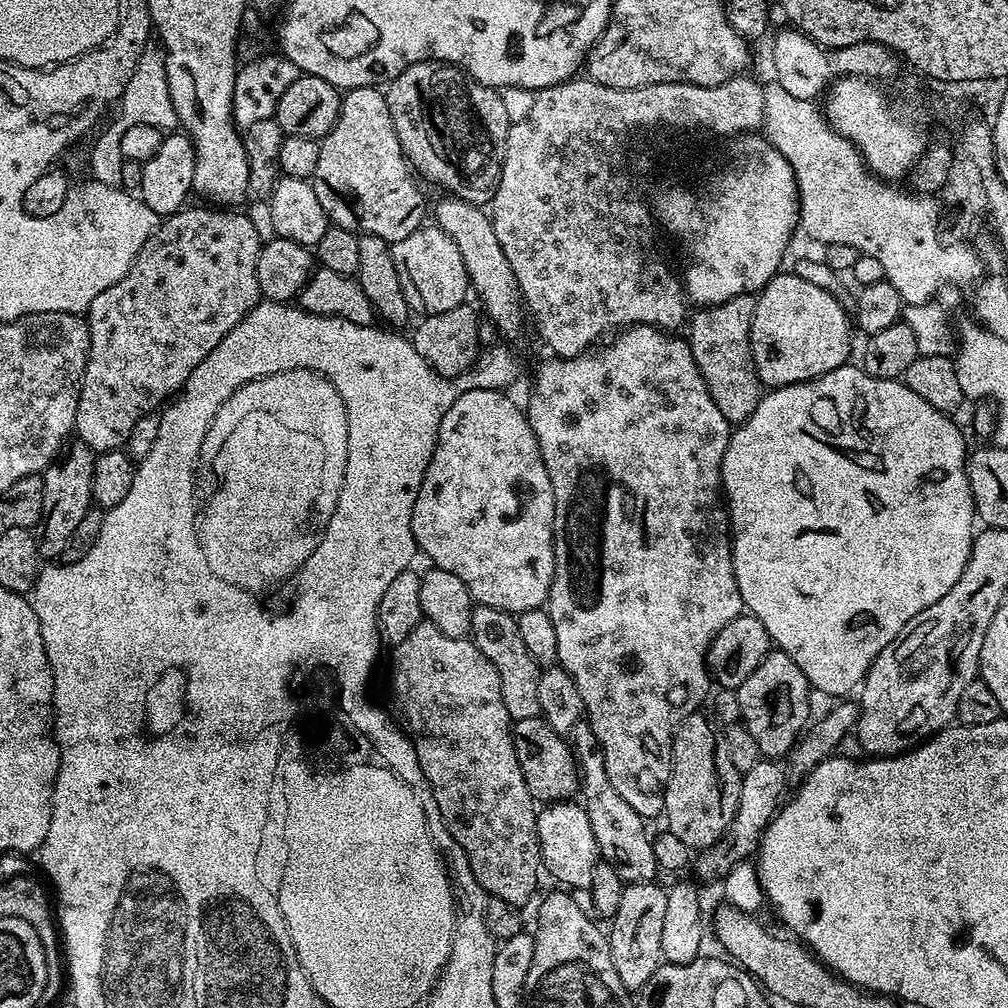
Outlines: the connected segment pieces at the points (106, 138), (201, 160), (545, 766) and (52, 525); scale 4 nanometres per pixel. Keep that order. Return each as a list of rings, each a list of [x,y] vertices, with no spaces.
[[[150,42],[136,57],[136,64],[132,67],[132,73],[126,82],[124,93],[121,94],[118,101],[120,113],[109,122],[108,129],[93,142],[92,153],[88,156],[88,164],[92,167],[91,179],[95,183],[114,188],[114,182],[118,182],[117,180],[110,180],[110,176],[114,176],[114,156],[112,154],[116,148],[116,157],[124,158],[122,134],[126,130],[130,130],[130,126],[138,126],[139,124],[165,126],[164,124],[175,125],[177,123],[174,102],[170,102],[170,86],[168,85],[168,71],[166,70],[167,57],[163,44],[159,42]]]
[[[192,116],[192,120],[179,120],[178,124],[192,139],[196,151],[192,192],[204,199],[201,201],[228,210],[235,209],[244,199],[249,199],[250,170],[246,162],[244,137],[232,116],[224,116],[224,120],[212,120],[212,116]]]
[[[540,716],[515,721],[512,725],[512,741],[518,766],[522,766],[522,774],[526,778],[526,786],[532,792],[533,800],[568,802],[575,797],[572,795],[577,795],[580,774],[573,745],[565,737],[559,736],[549,724],[545,724]]]
[[[72,438],[56,453],[55,460],[42,473],[42,514],[36,545],[45,561],[52,562],[63,557],[74,530],[78,530],[78,522],[82,522],[88,509],[93,507],[92,479],[96,457],[97,453],[84,445],[79,438]]]

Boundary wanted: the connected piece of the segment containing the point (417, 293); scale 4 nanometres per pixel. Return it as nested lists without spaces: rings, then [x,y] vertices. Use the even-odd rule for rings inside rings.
[[[422,226],[414,234],[395,241],[391,245],[394,266],[398,266],[398,282],[402,282],[402,290],[406,294],[406,302],[413,313],[420,312],[421,317],[434,314],[446,314],[446,310],[463,305],[470,296],[470,285],[466,266],[462,262],[462,254],[458,254],[458,246],[438,226]]]

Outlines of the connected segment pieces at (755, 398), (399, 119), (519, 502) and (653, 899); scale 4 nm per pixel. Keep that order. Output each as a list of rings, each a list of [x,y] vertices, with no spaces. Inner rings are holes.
[[[751,295],[735,296],[721,304],[709,304],[701,307],[700,312],[687,325],[687,342],[692,347],[694,362],[706,382],[706,390],[710,390],[710,398],[714,398],[714,406],[722,410],[722,418],[726,418],[729,425],[739,426],[747,422],[750,414],[758,406],[762,395],[760,376],[756,372],[756,363],[752,357],[752,343],[750,342],[750,330],[752,329],[752,315],[756,309],[756,301]]]
[[[423,60],[402,70],[387,85],[386,95],[409,165],[421,177],[445,188],[449,197],[487,205],[500,184],[510,127],[503,95],[440,60]]]
[[[470,390],[448,405],[430,466],[412,511],[417,549],[442,570],[462,578],[476,604],[519,614],[545,607],[554,578],[554,490],[525,409],[503,391]]]
[[[656,882],[629,883],[607,933],[614,970],[618,970],[622,986],[630,990],[643,990],[646,982],[650,982],[650,974],[654,974],[662,963],[662,921],[666,915],[668,893],[658,885]]]

